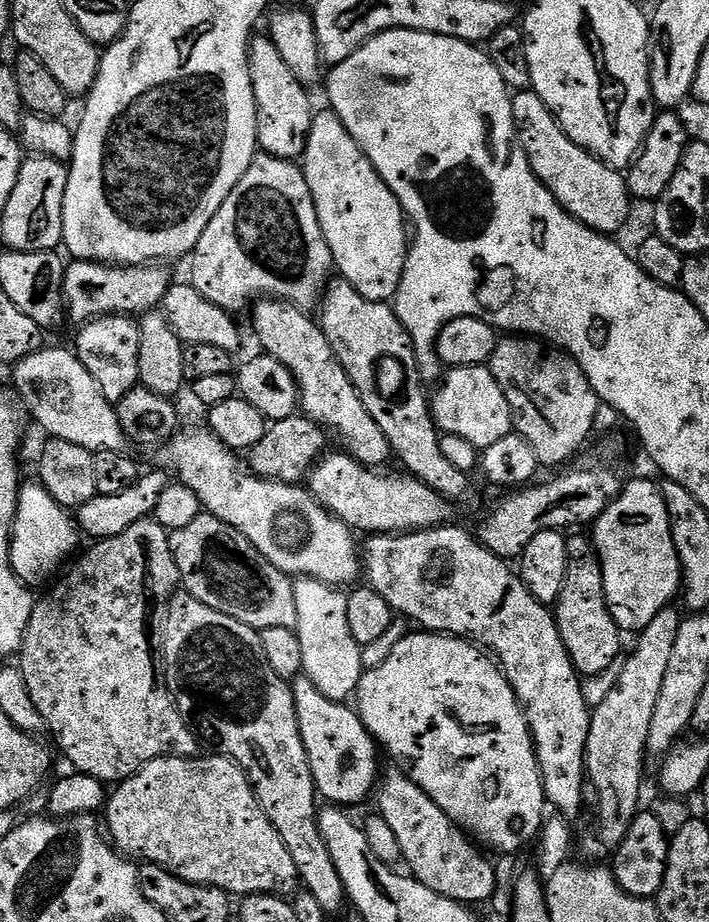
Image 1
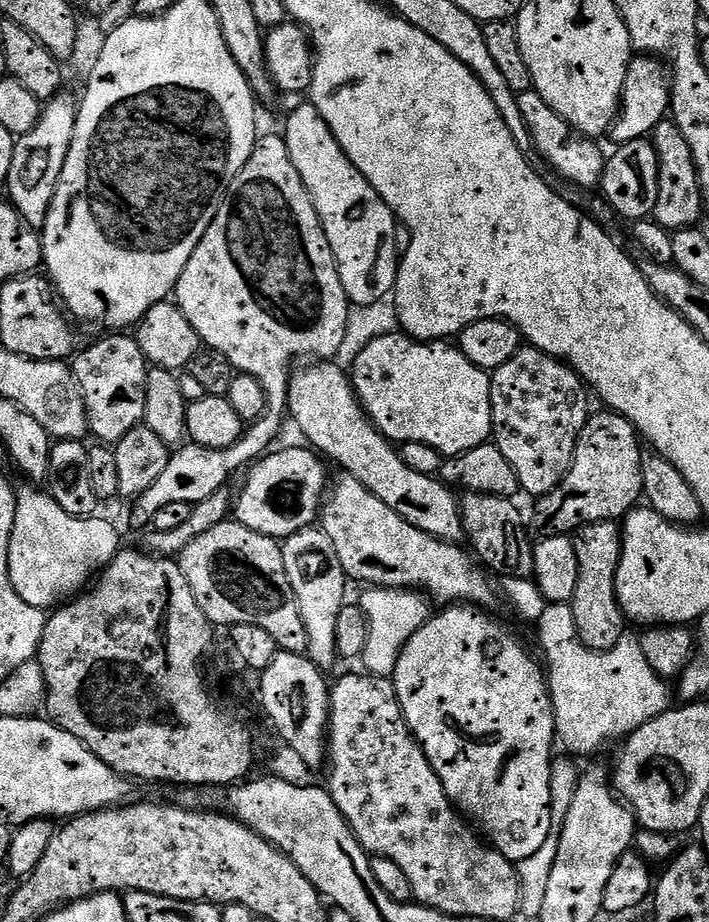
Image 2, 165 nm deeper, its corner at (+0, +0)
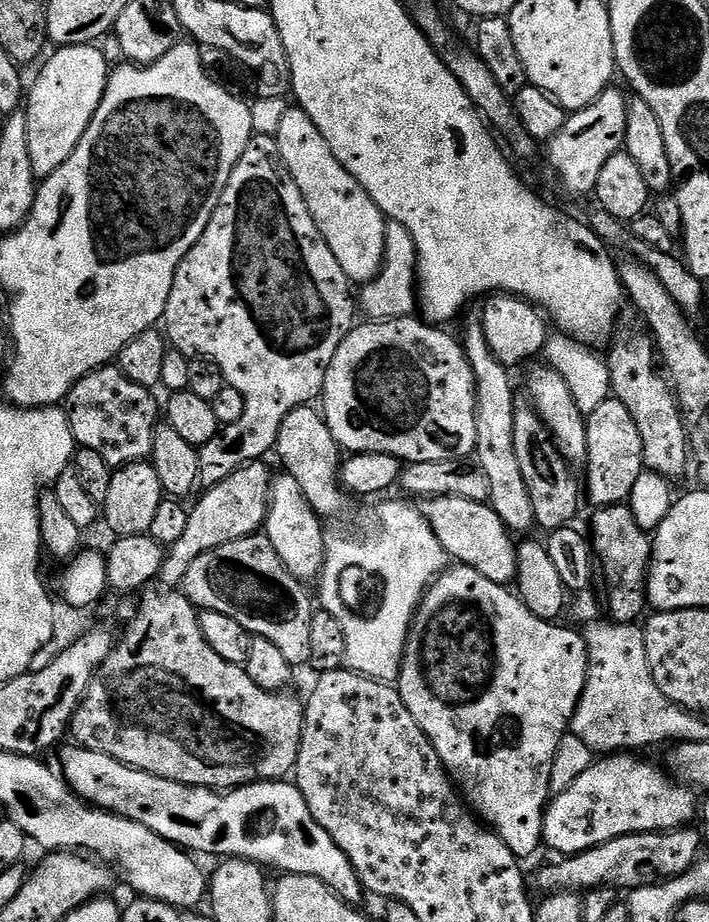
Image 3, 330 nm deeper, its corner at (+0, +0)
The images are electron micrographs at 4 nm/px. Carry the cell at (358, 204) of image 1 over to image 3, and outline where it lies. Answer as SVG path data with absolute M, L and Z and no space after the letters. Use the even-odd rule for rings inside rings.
M299 106L288 107L275 137L282 162L294 178L298 190L302 190L306 210L310 210L310 218L314 218L314 226L318 226L322 238L326 238L326 246L330 246L334 258L338 258L342 274L346 274L353 285L369 284L384 267L386 230L389 226L384 211L377 206L374 198L370 198L370 194L366 194L366 190L362 190L342 162L334 158L326 138L318 134L318 126L310 122Z

